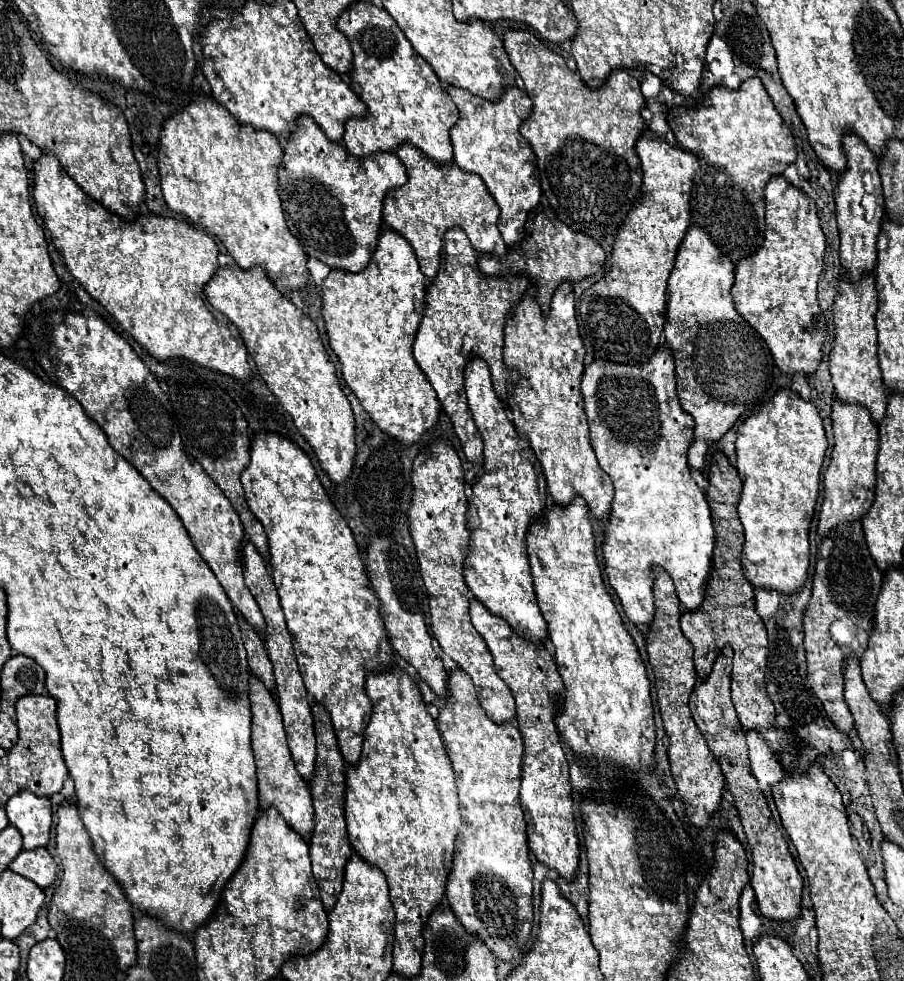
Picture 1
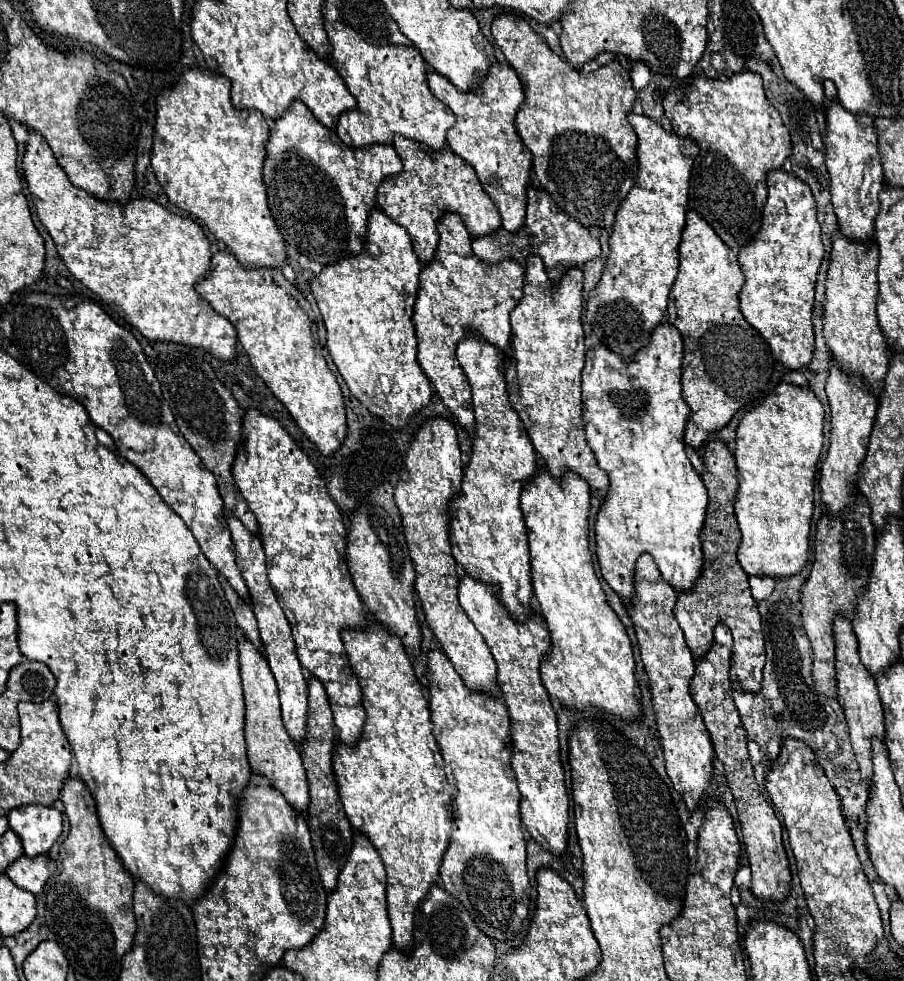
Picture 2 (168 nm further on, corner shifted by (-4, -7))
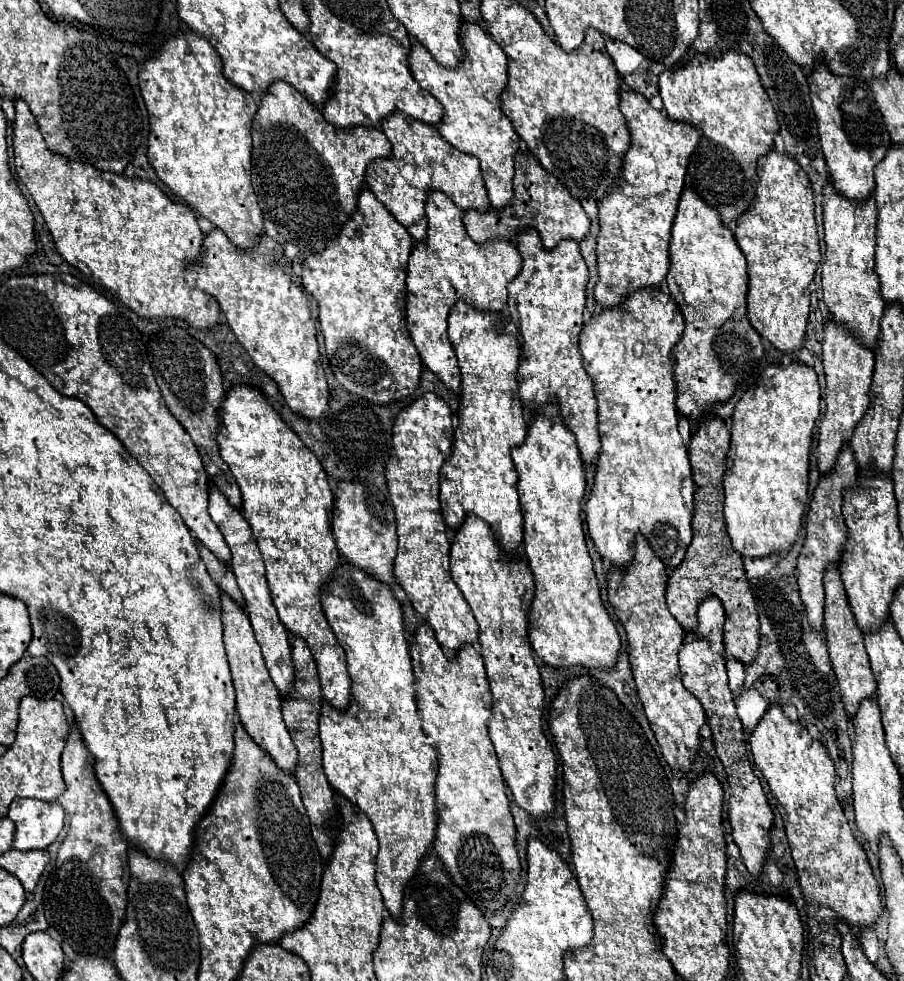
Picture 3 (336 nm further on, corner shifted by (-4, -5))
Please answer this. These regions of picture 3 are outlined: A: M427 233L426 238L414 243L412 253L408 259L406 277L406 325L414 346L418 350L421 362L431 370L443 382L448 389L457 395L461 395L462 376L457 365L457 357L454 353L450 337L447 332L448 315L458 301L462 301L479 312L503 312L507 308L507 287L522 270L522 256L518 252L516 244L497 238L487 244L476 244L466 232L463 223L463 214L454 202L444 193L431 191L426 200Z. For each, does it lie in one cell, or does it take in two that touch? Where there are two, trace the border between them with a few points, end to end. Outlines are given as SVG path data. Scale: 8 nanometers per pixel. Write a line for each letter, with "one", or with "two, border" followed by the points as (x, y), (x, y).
A: one

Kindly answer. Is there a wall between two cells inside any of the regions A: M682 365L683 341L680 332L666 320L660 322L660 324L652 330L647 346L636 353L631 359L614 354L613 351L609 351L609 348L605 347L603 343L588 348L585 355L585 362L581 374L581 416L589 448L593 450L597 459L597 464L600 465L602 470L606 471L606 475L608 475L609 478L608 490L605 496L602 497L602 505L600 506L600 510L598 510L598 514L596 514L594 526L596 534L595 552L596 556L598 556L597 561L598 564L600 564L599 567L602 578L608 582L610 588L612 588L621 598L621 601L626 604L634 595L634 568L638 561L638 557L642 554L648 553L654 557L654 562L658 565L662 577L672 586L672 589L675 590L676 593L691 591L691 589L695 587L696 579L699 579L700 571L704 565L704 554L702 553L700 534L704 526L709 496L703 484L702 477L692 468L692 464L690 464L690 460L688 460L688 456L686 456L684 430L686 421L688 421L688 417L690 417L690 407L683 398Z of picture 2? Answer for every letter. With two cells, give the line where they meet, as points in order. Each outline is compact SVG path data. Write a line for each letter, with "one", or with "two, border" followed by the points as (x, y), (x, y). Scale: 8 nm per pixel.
A: one

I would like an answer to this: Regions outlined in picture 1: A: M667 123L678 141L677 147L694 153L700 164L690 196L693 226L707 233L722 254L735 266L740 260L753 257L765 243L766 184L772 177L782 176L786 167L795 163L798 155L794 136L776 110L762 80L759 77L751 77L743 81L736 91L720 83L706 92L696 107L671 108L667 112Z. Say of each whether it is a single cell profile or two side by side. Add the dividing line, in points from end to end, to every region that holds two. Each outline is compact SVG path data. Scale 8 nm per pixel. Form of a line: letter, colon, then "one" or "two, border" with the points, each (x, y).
A: one

